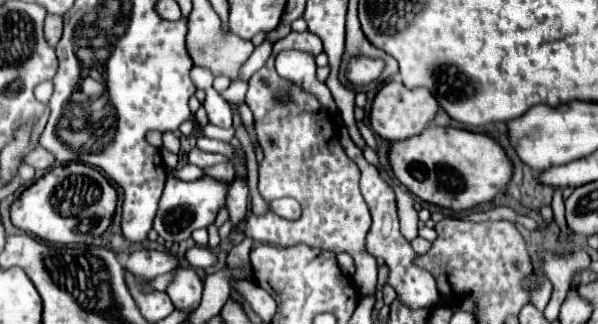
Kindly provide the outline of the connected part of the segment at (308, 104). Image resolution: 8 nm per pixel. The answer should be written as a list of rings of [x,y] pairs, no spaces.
[[[291,31],[285,39],[279,39],[273,45],[273,53],[267,59],[265,67],[261,67],[249,79],[249,91],[247,91],[245,101],[255,115],[255,133],[257,133],[259,145],[261,145],[263,155],[265,155],[265,159],[259,165],[259,193],[261,193],[261,197],[265,199],[267,205],[273,199],[293,197],[301,203],[303,215],[297,221],[287,221],[287,219],[281,219],[279,215],[275,215],[271,211],[271,207],[263,215],[251,213],[245,221],[245,237],[253,239],[255,243],[273,243],[273,245],[281,245],[281,247],[303,243],[307,247],[327,249],[331,253],[347,253],[347,255],[353,257],[355,267],[357,267],[357,271],[353,275],[355,285],[359,287],[359,291],[363,295],[373,293],[375,283],[377,283],[377,261],[365,249],[365,237],[367,237],[367,231],[371,227],[371,215],[369,215],[367,203],[363,201],[363,197],[359,193],[359,167],[345,155],[345,151],[339,143],[337,125],[335,125],[333,117],[329,115],[329,111],[319,103],[319,99],[313,93],[305,91],[303,87],[299,87],[299,85],[277,75],[275,55],[283,49],[293,49],[293,47],[299,47],[299,51],[311,53],[315,57],[323,51],[321,39],[317,35],[313,35],[311,31],[303,31],[303,33]]]

